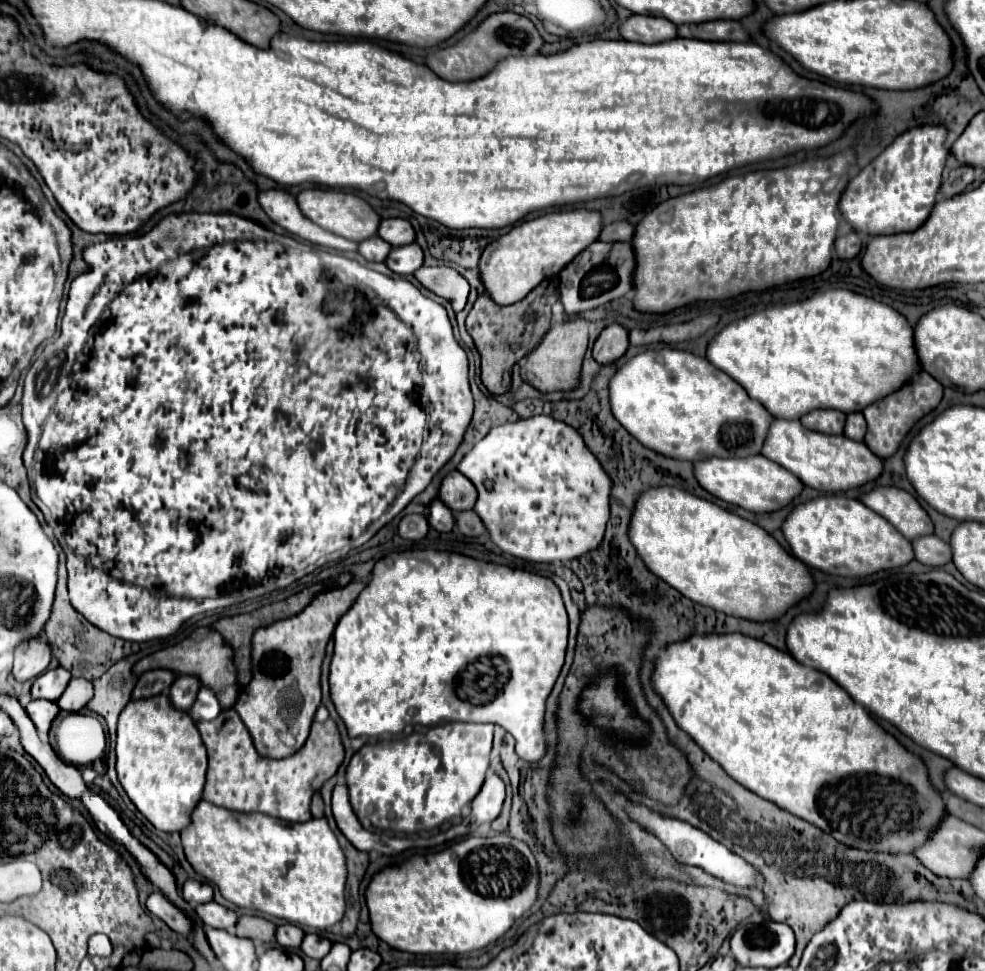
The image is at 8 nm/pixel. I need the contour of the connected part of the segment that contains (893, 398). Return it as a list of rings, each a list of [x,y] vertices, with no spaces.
[[[920,371],[916,379],[904,383],[900,389],[886,395],[884,399],[870,403],[862,411],[866,421],[868,421],[868,431],[866,431],[866,437],[864,437],[866,447],[878,457],[890,457],[898,449],[900,441],[910,431],[910,427],[920,417],[930,413],[940,403],[940,399],[942,399],[942,385],[934,377],[930,377],[926,371]]]

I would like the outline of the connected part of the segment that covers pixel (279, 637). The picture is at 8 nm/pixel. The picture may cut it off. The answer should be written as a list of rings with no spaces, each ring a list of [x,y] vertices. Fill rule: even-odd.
[[[352,581],[342,589],[332,589],[326,593],[320,593],[314,597],[314,601],[298,615],[282,619],[282,621],[274,621],[268,627],[262,627],[254,633],[252,637],[252,681],[244,687],[244,691],[238,695],[236,699],[236,713],[240,715],[242,723],[246,725],[246,729],[250,731],[256,751],[262,757],[270,757],[270,759],[284,759],[294,755],[304,741],[308,739],[308,731],[314,719],[314,713],[320,705],[320,667],[322,667],[322,659],[324,659],[324,651],[326,651],[326,643],[338,623],[338,619],[350,609],[350,605],[356,601],[356,597],[360,595],[360,591],[366,587],[366,583],[360,581]],[[280,733],[292,733],[292,737],[296,739],[294,747],[284,745],[284,741],[280,739]]]

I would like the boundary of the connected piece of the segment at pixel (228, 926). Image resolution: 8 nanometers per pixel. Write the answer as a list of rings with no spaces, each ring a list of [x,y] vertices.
[[[214,901],[198,905],[196,913],[198,913],[198,917],[202,919],[204,925],[224,929],[224,931],[232,931],[234,925],[236,925],[236,919],[238,919],[238,915],[234,911],[222,907],[222,905],[214,903]]]

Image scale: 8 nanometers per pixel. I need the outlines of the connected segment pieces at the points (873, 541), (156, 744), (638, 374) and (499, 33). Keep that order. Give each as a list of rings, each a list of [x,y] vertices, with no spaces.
[[[824,495],[796,505],[780,529],[796,559],[832,575],[866,577],[880,569],[900,567],[914,559],[910,541],[904,539],[884,517],[844,495]]]
[[[166,693],[130,701],[120,713],[116,738],[116,772],[126,795],[138,807],[138,811],[160,831],[180,833],[190,825],[190,817],[198,801],[202,801],[204,783],[206,783],[206,747],[200,739],[200,733],[188,713],[178,711],[170,705]]]
[[[648,349],[644,353],[638,353],[636,357],[632,357],[630,361],[626,361],[622,367],[618,367],[618,371],[610,377],[610,407],[612,407],[612,413],[614,417],[624,425],[624,429],[630,431],[632,437],[636,437],[638,441],[642,441],[642,445],[646,445],[648,449],[654,449],[662,455],[668,455],[668,457],[676,457],[676,459],[686,459],[686,461],[700,461],[700,459],[706,459],[710,455],[716,455],[716,457],[748,457],[748,455],[756,455],[760,453],[762,449],[762,441],[766,437],[766,431],[768,431],[768,425],[772,421],[772,415],[754,399],[748,397],[748,393],[734,381],[730,379],[726,373],[722,373],[720,369],[716,369],[714,365],[710,365],[704,357],[696,357],[688,351],[680,351],[680,349]]]
[[[492,13],[472,33],[454,45],[442,47],[426,57],[426,65],[446,81],[472,81],[486,75],[502,57],[508,55],[534,55],[542,47],[542,37],[532,21],[518,13]]]

